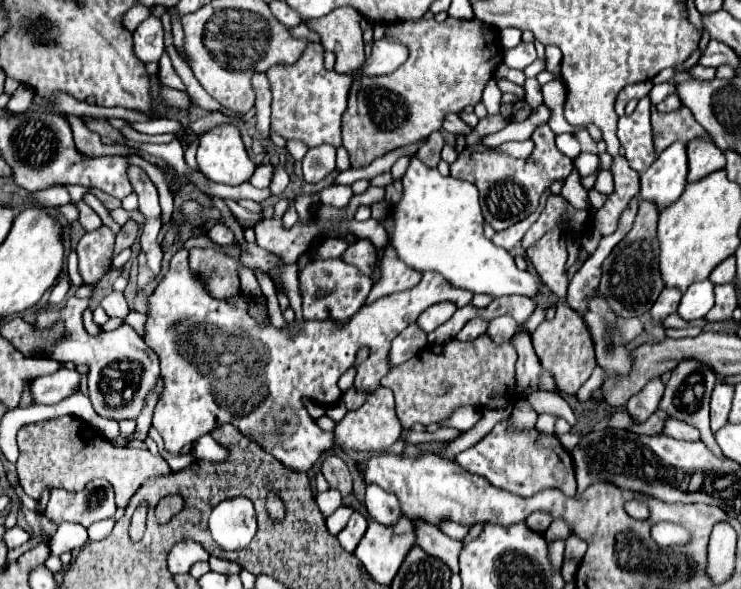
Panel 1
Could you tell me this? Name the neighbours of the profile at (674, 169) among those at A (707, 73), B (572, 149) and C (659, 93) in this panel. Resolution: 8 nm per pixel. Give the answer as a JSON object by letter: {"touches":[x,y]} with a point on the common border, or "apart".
{"A":"apart","B":"apart","C":"apart"}

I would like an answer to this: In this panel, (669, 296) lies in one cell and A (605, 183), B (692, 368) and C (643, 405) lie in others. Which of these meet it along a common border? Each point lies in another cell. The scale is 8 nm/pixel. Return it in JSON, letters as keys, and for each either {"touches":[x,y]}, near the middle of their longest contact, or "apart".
{"A":"apart","B":"apart","C":"apart"}

